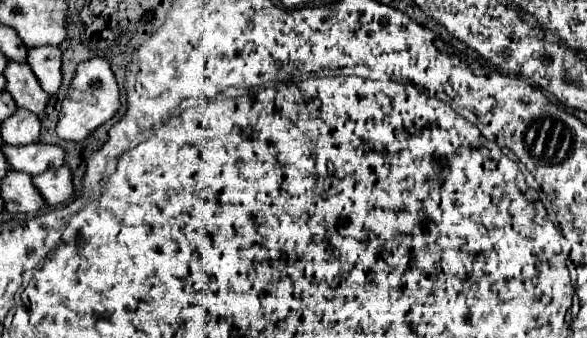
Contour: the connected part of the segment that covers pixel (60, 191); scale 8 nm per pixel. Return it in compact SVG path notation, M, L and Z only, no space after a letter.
M61 166L61 170L47 170L45 174L33 176L33 186L39 190L43 196L45 204L57 206L61 202L67 202L73 194L73 184L71 184L71 172L67 166Z

